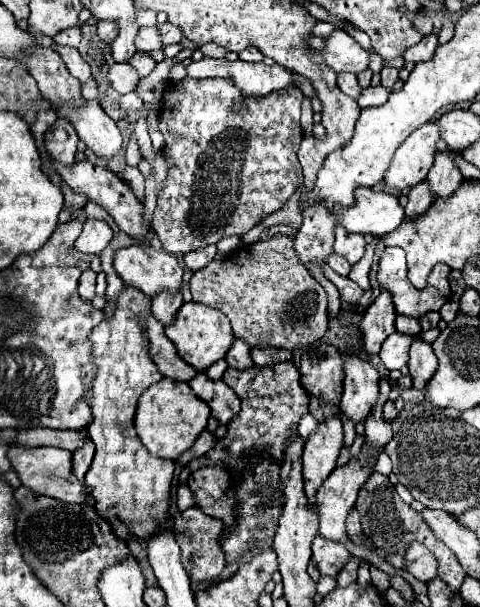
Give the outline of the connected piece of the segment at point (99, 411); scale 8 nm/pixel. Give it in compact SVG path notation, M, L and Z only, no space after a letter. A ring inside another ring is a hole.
M123 288L123 292L117 298L115 312L111 316L107 316L89 336L91 344L93 344L91 364L95 366L95 378L89 384L93 420L89 422L87 430L89 430L89 436L95 444L95 456L93 456L93 464L89 466L89 470L85 474L85 484L91 490L97 514L101 514L101 518L105 518L111 524L115 536L125 542L131 538L137 538L139 542L143 542L153 536L153 530L157 530L157 526L167 528L165 522L167 522L167 510L169 510L169 488L171 488L171 480L173 480L173 472L175 472L175 462L153 458L145 450L145 446L141 444L141 440L137 438L135 428L133 428L139 396L151 384L155 384L163 378L163 374L157 370L155 362L149 358L149 342L143 332L143 316L147 310L151 310L149 296L145 296L137 288Z

